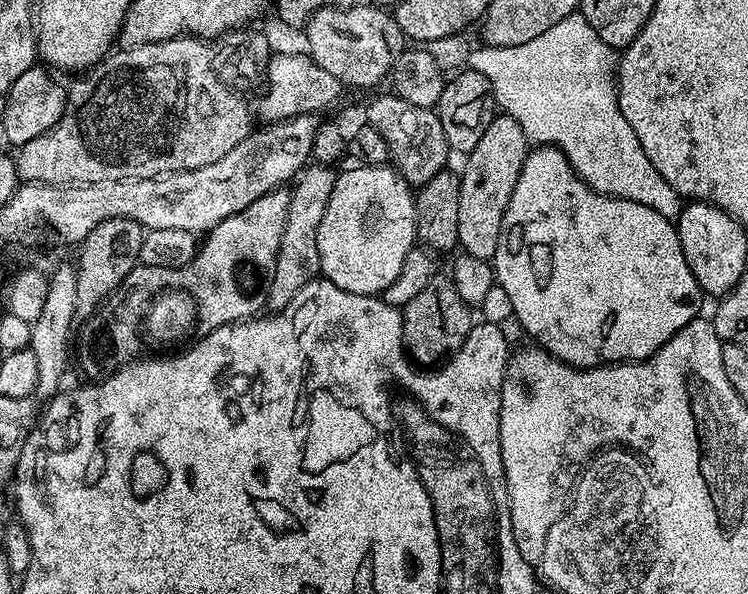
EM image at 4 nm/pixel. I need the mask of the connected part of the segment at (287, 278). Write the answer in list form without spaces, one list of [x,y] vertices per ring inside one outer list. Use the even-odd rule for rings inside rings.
[[[312,162],[295,177],[290,191],[290,210],[286,218],[286,228],[282,230],[282,246],[278,250],[278,262],[270,274],[272,285],[266,288],[266,304],[269,309],[285,308],[311,280],[320,276],[318,258],[318,226],[322,223],[322,214],[326,214],[326,202],[334,194],[334,182],[338,172],[335,167]]]

